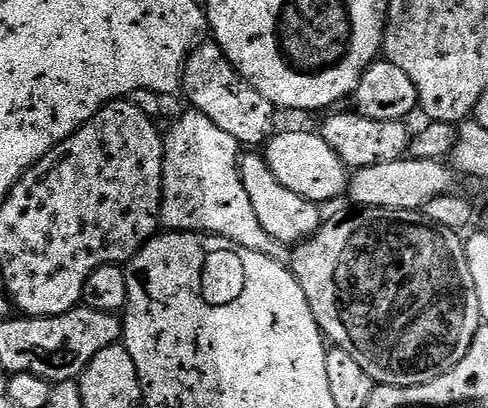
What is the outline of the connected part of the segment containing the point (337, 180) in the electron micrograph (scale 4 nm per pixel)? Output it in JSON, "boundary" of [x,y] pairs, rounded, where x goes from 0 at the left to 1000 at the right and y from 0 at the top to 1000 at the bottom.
{"boundary":[[[566,324],[543,358],[543,382],[551,419],[568,429],[576,458],[592,458],[600,478],[617,478],[648,498],[678,493],[684,483],[703,483],[715,451],[715,417],[703,395],[666,350],[652,324],[645,326],[578,326]]]}

